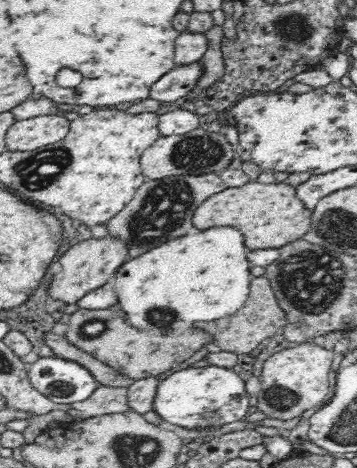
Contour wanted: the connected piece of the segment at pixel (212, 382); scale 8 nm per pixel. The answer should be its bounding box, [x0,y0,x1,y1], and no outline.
[153,365,253,428]

